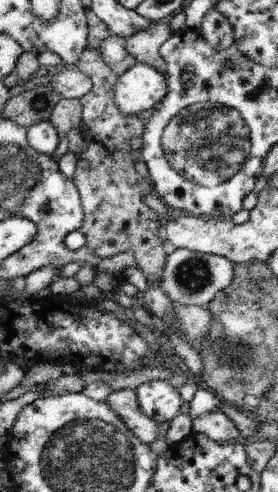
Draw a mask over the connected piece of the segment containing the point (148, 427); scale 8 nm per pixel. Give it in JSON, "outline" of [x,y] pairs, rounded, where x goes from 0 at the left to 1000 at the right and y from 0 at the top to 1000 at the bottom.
{"outline":[[[442,791],[396,799],[378,813],[392,827],[414,835],[414,843],[450,860],[518,900],[550,900],[572,886],[572,862],[529,843],[514,843],[489,793]]]}

